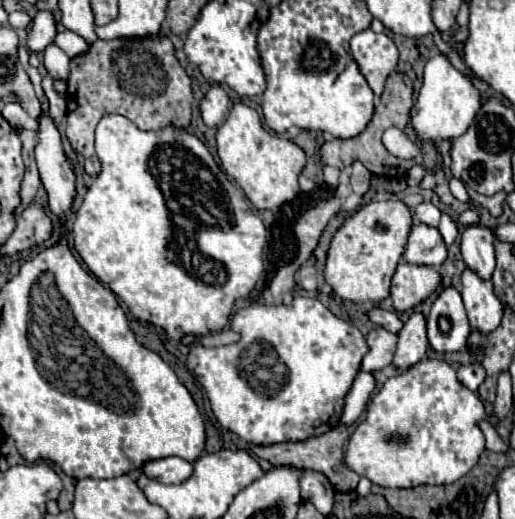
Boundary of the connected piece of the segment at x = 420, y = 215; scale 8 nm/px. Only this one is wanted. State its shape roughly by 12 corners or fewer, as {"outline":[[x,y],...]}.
{"outline":[[424,201],[416,205],[414,219],[438,227],[440,209]]}

